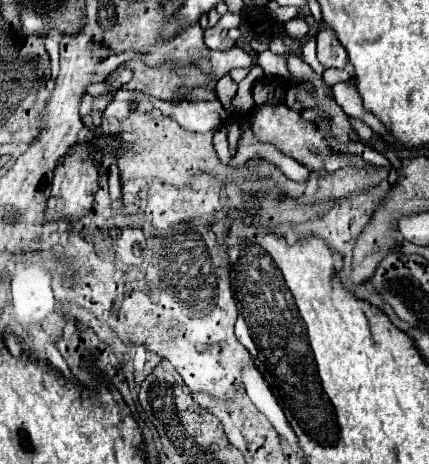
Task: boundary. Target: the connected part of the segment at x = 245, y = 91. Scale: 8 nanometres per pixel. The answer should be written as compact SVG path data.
M254 65L248 76L238 84L238 89L236 96L232 100L232 104L235 109L238 109L240 114L246 114L250 111L252 102L251 102L251 89L258 82L258 78L262 78L264 72L262 68L258 65Z

